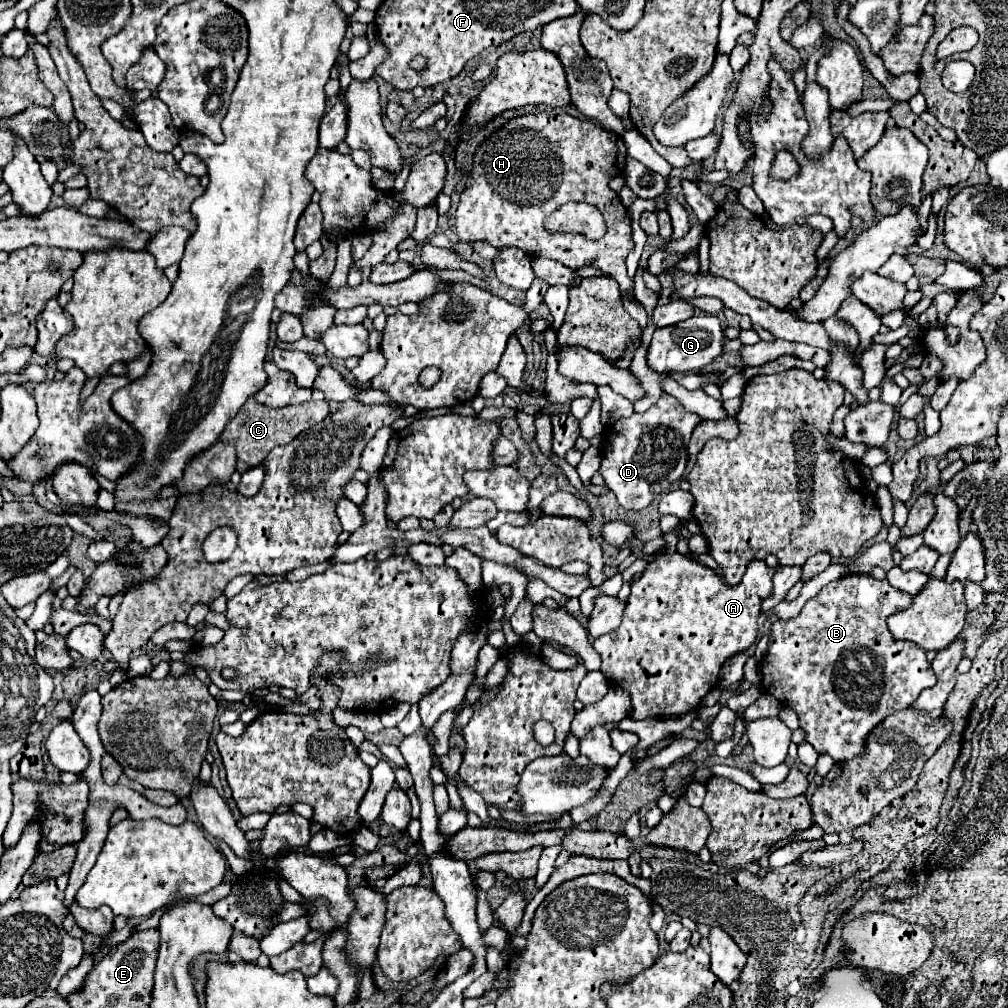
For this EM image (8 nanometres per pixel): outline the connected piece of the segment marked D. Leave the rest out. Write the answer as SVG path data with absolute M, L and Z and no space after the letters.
M662 394L660 400L646 412L634 412L628 418L614 422L604 434L600 474L606 486L616 494L626 510L642 510L656 496L682 478L688 460L688 440L694 426L700 422L698 414L688 412L674 396Z

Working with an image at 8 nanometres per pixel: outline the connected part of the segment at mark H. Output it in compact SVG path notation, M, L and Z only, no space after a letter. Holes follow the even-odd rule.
M544 110L520 116L484 140L474 154L474 166L466 190L460 194L460 204L456 210L456 230L458 236L468 242L488 242L494 248L520 248L528 256L552 258L570 266L574 270L592 266L602 270L620 284L622 292L632 292L632 280L626 274L626 256L634 248L632 228L628 210L622 206L620 196L610 188L610 180L620 176L626 166L626 146L624 140L596 122L580 120L566 114L564 110ZM566 202L586 202L596 206L606 222L606 234L600 240L588 240L582 234L564 234L550 232L544 226L544 220Z

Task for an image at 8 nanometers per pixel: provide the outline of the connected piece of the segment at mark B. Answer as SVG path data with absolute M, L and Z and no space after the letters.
M846 574L808 600L796 618L776 620L770 626L768 654L762 660L762 690L796 710L800 728L806 730L806 740L816 752L826 752L836 762L862 754L864 740L878 722L908 708L924 688L936 684L934 672L928 672L926 652L914 642L896 640L886 626L886 618L908 608L910 602L912 596L896 590L888 580L876 580L870 574Z

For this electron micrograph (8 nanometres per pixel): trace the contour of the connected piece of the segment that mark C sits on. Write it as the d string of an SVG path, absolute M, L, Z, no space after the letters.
M250 396L246 400L246 404L238 410L238 414L232 418L232 422L224 428L224 432L220 436L220 442L232 442L236 446L238 460L246 462L248 466L256 466L266 458L266 454L274 446L290 444L300 432L308 430L312 424L322 422L328 414L330 414L330 404L326 400L320 400L320 402L310 400L310 402L304 402L304 404L298 404L298 406L268 408L260 402L256 402L254 396Z

